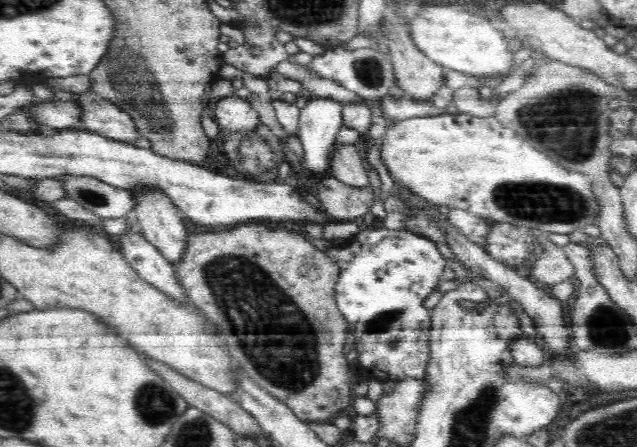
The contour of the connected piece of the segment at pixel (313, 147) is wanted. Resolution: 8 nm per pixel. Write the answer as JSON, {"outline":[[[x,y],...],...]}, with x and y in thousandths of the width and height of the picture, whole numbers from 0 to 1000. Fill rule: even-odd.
{"outline":[[[491,217],[471,246],[468,306],[477,331],[473,367],[488,389],[516,387],[516,338],[538,277],[537,230]]]}

